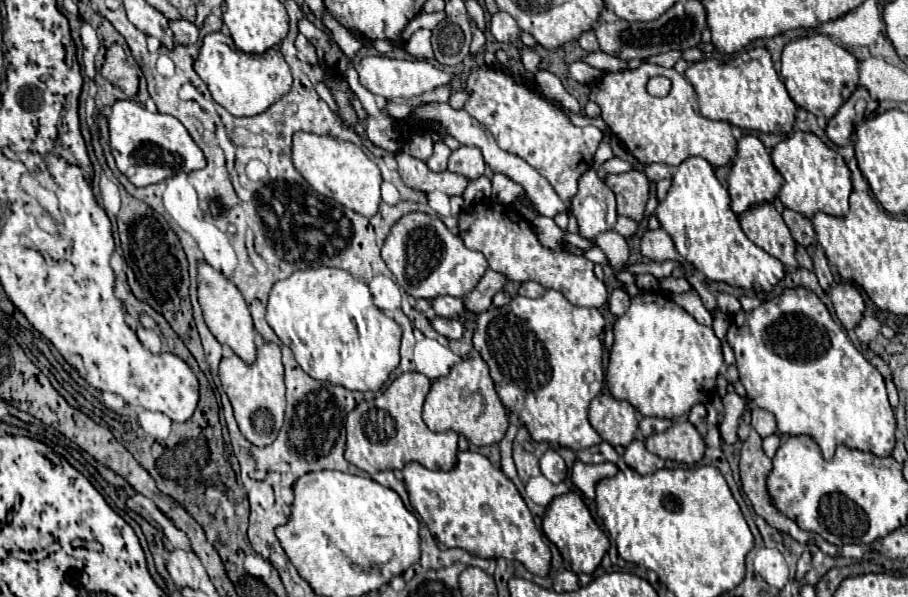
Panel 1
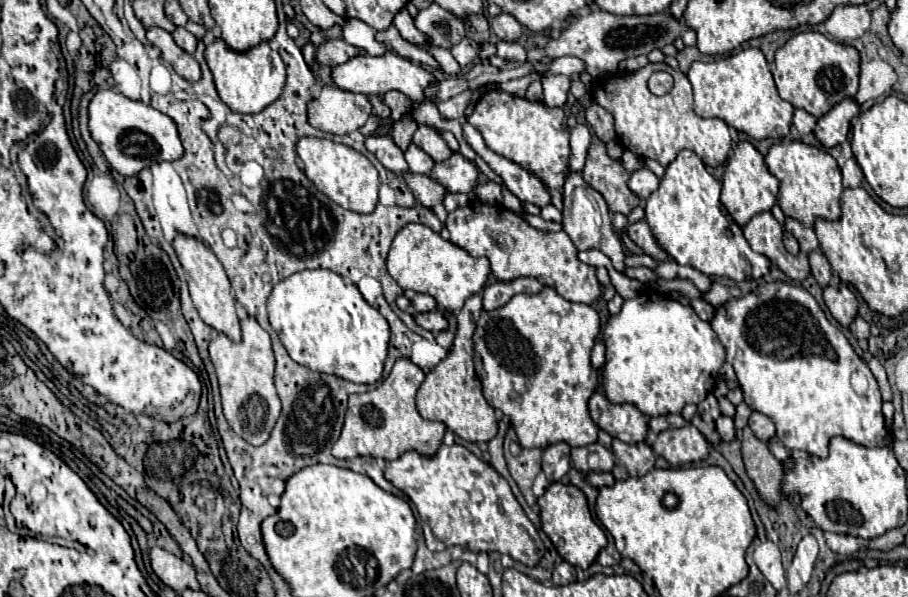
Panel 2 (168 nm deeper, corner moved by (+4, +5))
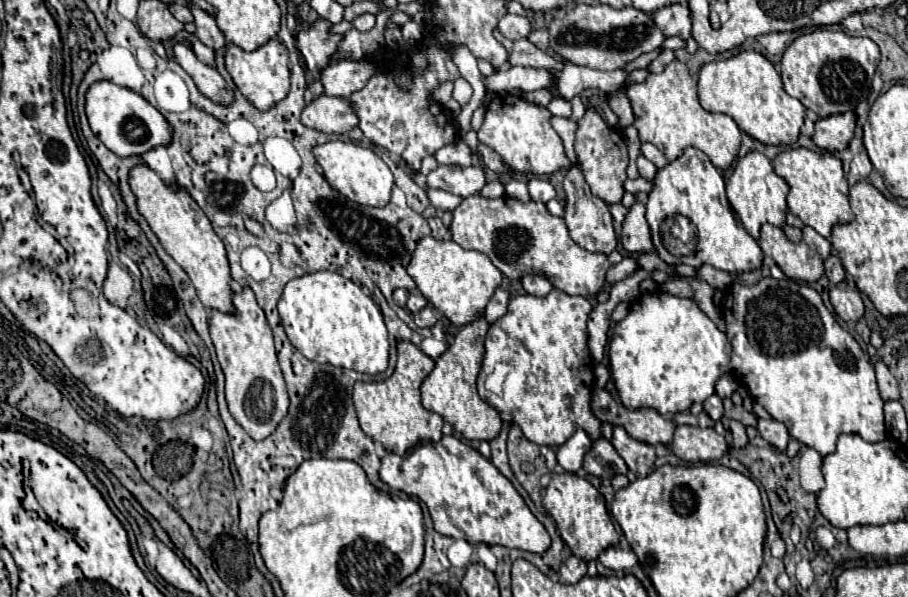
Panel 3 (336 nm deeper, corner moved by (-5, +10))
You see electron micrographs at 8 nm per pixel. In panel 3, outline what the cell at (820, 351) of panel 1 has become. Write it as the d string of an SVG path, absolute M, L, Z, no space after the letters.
M761 278L755 286L733 284L725 292L721 310L727 322L727 338L733 346L731 368L735 376L751 392L755 402L787 426L791 438L815 448L821 456L835 452L835 442L843 432L859 434L867 442L885 440L883 398L877 388L873 364L853 336L837 324L813 288L799 286L789 278Z

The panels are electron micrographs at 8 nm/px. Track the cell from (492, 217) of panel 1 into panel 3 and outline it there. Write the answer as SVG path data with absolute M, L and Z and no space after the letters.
M479 194L469 196L453 210L451 236L459 246L483 252L509 280L539 274L565 294L583 298L595 296L603 288L605 272L611 268L605 254L587 252L577 246L569 236L565 220L551 216L543 202L521 202L511 196L495 200Z

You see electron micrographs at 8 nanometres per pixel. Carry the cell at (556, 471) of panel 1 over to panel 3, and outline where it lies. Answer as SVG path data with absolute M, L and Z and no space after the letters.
M577 430L565 444L557 448L557 462L567 470L567 472L577 472L583 464L583 456L591 450L593 440L585 430Z

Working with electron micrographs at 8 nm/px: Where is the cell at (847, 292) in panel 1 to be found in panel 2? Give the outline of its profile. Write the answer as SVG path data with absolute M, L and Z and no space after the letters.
M840 283L838 287L824 287L824 303L832 317L844 327L848 327L858 313L858 299L844 283Z

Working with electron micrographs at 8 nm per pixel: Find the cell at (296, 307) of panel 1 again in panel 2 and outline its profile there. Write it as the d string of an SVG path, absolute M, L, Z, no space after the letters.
M304 269L282 281L278 281L268 297L270 325L276 329L288 355L318 373L334 373L352 383L376 383L382 377L384 361L388 355L390 327L388 321L366 303L356 285L346 283L338 273L330 269Z

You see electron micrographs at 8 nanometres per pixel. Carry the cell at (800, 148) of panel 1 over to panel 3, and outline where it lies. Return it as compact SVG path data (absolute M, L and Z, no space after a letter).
M795 148L781 152L773 160L773 168L775 174L781 176L791 188L787 194L789 212L795 214L805 226L811 226L821 236L829 238L833 226L853 222L853 212L849 206L849 186L839 158L829 152L811 152L807 148Z

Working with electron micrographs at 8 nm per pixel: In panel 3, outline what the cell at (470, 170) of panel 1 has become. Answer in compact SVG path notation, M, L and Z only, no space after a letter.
M439 166L427 174L427 188L439 188L455 196L467 198L479 194L485 186L485 174L477 166L459 168L459 166Z

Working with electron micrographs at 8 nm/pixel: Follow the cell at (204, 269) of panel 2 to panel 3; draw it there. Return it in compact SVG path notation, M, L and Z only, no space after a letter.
M147 164L133 166L129 170L129 186L137 198L137 210L147 220L149 228L159 238L165 252L189 274L199 300L207 310L233 312L231 288L229 288L229 262L221 238L215 234L209 218L181 186L169 186Z

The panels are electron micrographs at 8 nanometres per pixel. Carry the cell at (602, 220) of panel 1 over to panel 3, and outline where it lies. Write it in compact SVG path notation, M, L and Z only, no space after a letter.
M571 166L567 170L565 180L563 180L563 188L565 188L567 200L573 202L573 206L565 206L565 222L567 222L567 228L569 228L571 238L581 248L585 248L589 252L611 254L615 250L615 246L617 246L617 236L615 236L615 230L613 230L613 218L609 214L607 204L601 198L597 198L597 196L591 194L591 190L585 184L583 172L577 166Z

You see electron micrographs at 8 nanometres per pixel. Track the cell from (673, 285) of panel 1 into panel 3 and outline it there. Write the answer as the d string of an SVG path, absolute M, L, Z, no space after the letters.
M623 258L619 264L615 264L615 266L609 268L607 282L615 284L615 282L619 282L619 280L631 276L631 274L635 274L635 270L637 270L637 260L635 258Z

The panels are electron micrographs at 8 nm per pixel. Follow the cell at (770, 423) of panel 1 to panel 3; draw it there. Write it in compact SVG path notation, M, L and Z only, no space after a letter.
M759 420L757 430L759 430L761 438L767 440L773 448L777 448L779 452L785 452L787 442L789 442L789 432L781 422L777 422L777 420Z

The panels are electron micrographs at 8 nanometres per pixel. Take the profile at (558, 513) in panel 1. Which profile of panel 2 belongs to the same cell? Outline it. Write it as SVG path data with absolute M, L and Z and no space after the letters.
M552 483L546 487L546 493L542 497L538 497L538 505L540 505L542 531L550 537L550 541L554 543L554 547L562 555L562 559L574 567L588 569L594 563L600 549L604 549L608 541L606 541L606 535L600 529L600 525L594 523L594 519L588 511L584 493L574 485Z

